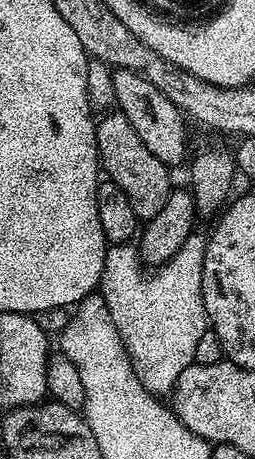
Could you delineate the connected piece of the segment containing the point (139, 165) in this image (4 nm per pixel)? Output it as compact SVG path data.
M108 110L104 117L96 120L96 145L100 151L100 167L103 175L113 180L118 187L130 198L130 206L134 206L134 214L142 222L147 222L166 206L166 198L174 190L169 165L158 162L154 154L134 134L130 126L130 118L118 110Z

